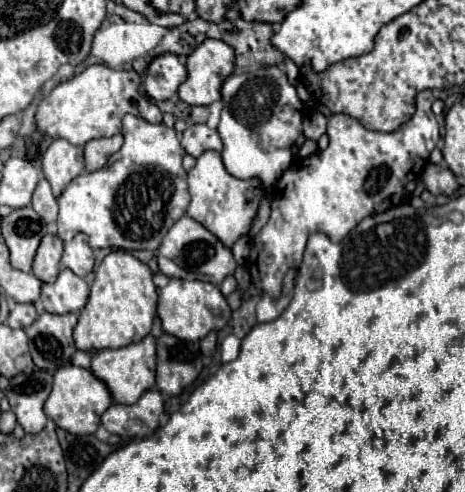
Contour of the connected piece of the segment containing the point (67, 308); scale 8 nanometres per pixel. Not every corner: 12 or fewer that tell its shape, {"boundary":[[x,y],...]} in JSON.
{"boundary":[[62,269],[54,283],[42,283],[48,313],[78,313],[88,283]]}

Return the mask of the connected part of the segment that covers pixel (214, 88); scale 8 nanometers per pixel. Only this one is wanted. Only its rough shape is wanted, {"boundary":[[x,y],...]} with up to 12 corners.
{"boundary":[[206,39],[186,61],[178,95],[188,105],[222,99],[234,49]]}

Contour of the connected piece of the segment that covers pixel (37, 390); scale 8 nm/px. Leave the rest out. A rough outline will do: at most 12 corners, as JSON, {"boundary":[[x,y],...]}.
{"boundary":[[34,369],[10,379],[4,395],[26,433],[46,425],[52,375]]}

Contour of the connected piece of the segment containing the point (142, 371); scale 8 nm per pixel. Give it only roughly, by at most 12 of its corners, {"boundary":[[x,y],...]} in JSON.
{"boundary":[[156,339],[94,351],[90,371],[132,405],[156,383]]}

